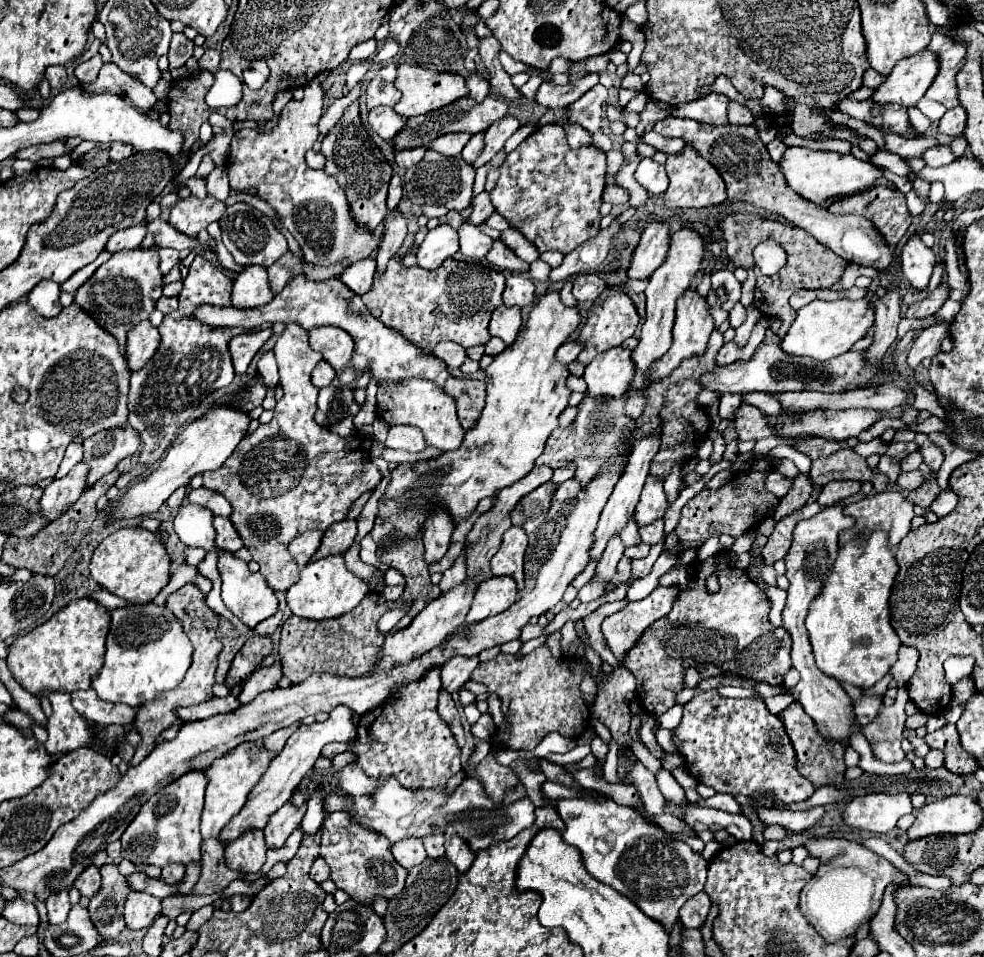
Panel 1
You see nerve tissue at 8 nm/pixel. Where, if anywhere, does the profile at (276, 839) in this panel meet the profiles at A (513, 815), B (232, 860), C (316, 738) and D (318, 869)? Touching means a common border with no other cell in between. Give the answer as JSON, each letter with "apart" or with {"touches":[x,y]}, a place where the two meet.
{"A":{"touches":[296,804]},"B":{"touches":[264,839]},"C":{"touches":[274,812]},"D":"apart"}

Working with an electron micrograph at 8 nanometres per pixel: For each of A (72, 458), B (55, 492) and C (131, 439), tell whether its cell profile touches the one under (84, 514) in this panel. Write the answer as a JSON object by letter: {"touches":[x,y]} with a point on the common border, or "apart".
{"A":"apart","B":{"touches":[68,507]},"C":{"touches":[100,479]}}

